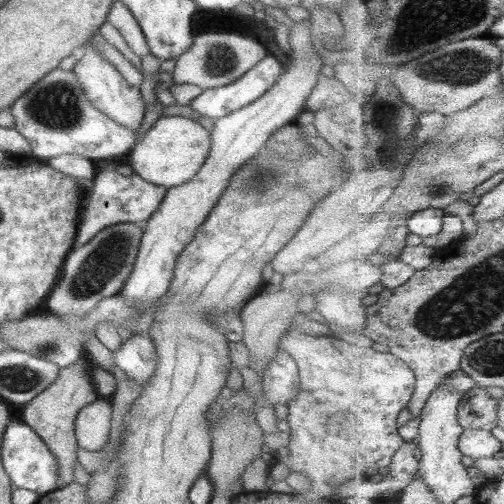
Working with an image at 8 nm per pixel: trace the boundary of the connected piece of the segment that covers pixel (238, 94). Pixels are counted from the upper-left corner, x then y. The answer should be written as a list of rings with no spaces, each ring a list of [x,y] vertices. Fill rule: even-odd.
[[[268,53],[248,72],[245,72],[243,76],[237,78],[235,82],[219,88],[202,90],[199,96],[195,96],[195,99],[191,100],[191,103],[188,105],[189,110],[195,111],[198,116],[205,119],[206,123],[226,116],[227,114],[250,104],[253,100],[260,98],[265,91],[275,84],[275,80],[277,79],[277,76],[281,74],[281,71],[283,71],[281,64]]]

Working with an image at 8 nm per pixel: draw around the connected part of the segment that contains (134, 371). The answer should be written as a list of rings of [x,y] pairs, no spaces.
[[[145,334],[123,339],[121,346],[111,356],[115,365],[136,383],[147,382],[157,364],[153,341]]]

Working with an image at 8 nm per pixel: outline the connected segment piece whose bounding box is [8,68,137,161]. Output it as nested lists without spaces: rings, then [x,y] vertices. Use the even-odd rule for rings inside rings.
[[[53,68],[8,108],[13,128],[30,146],[30,153],[43,161],[62,155],[107,159],[128,154],[136,143],[137,131],[129,131],[98,112],[87,100],[69,70]]]

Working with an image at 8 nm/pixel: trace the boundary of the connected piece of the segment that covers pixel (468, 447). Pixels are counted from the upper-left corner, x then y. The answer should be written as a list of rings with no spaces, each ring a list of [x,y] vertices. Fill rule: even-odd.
[[[467,428],[460,440],[460,449],[464,456],[489,458],[503,450],[503,443],[499,442],[491,431],[477,428]]]

